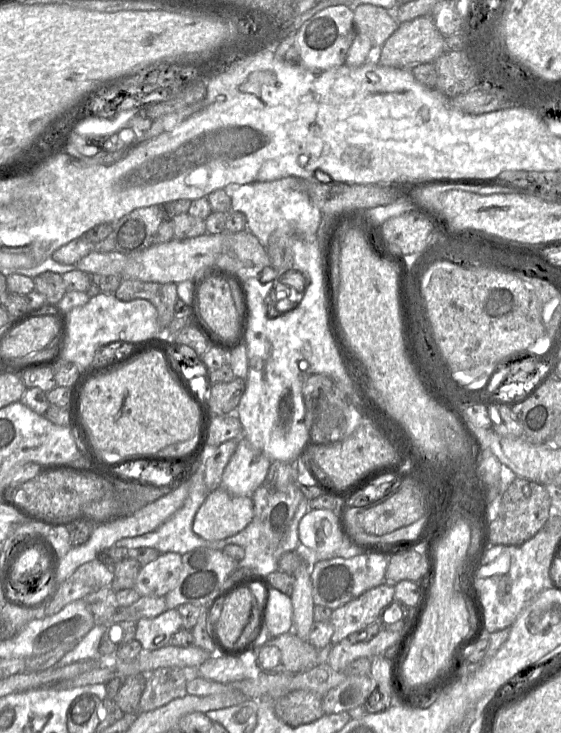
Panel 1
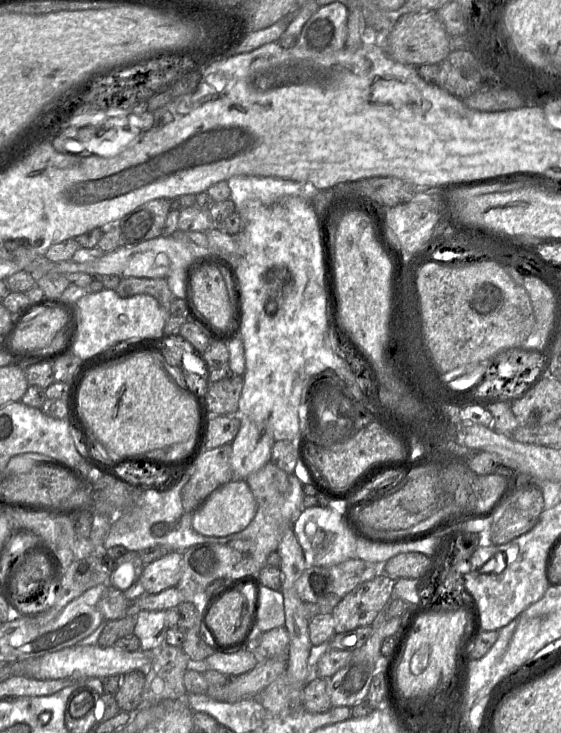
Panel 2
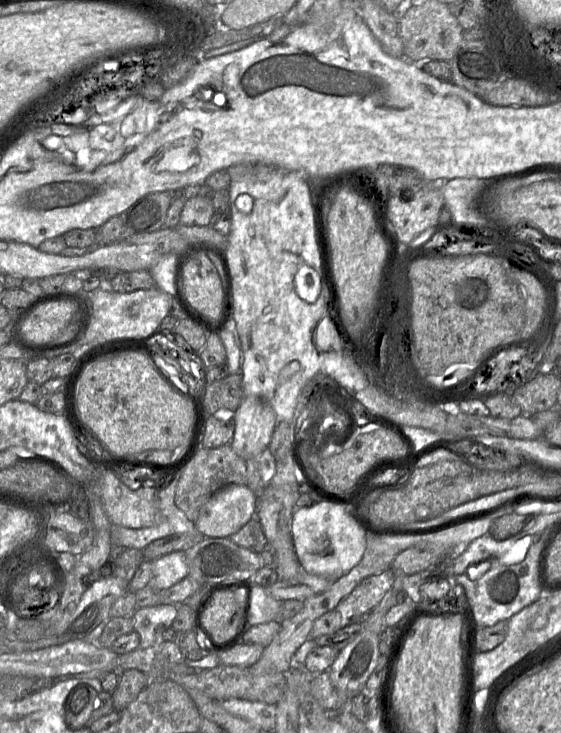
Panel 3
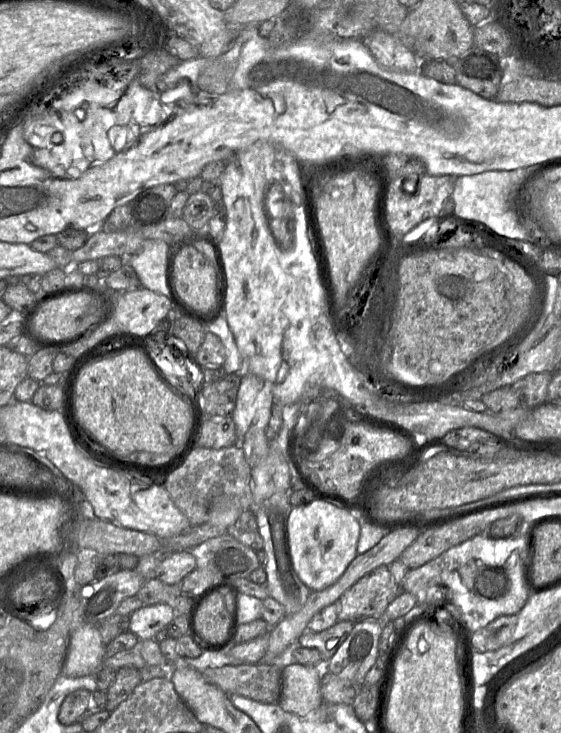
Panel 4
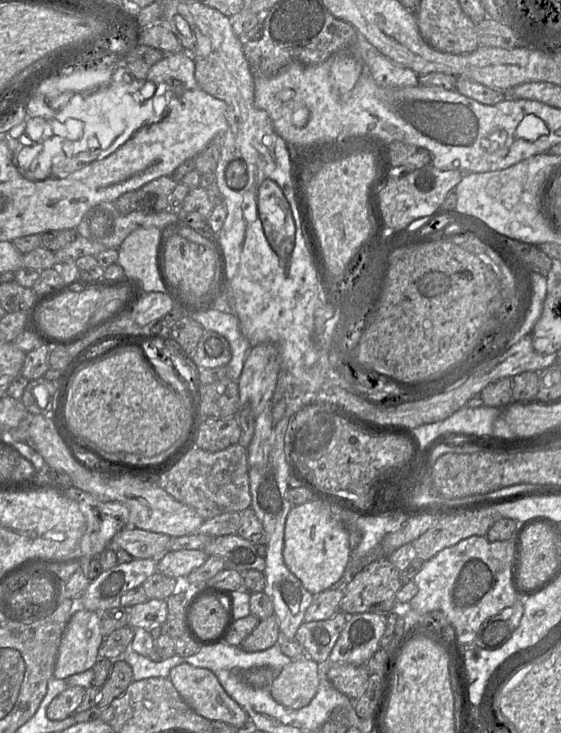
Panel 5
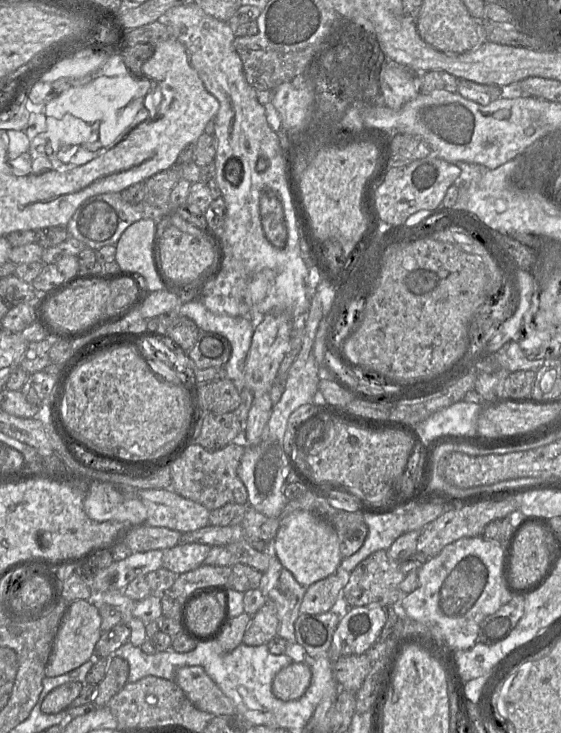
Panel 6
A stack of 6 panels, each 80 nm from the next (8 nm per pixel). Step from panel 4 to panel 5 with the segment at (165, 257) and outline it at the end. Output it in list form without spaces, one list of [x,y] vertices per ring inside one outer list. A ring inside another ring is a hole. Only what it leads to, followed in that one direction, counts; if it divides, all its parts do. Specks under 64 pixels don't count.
[[[155,227],[139,228],[132,231],[117,250],[117,264],[124,269],[127,277],[135,279],[136,286],[141,287],[144,293],[164,293],[164,287],[160,276],[160,261],[162,260],[160,246],[162,240],[161,229]]]

